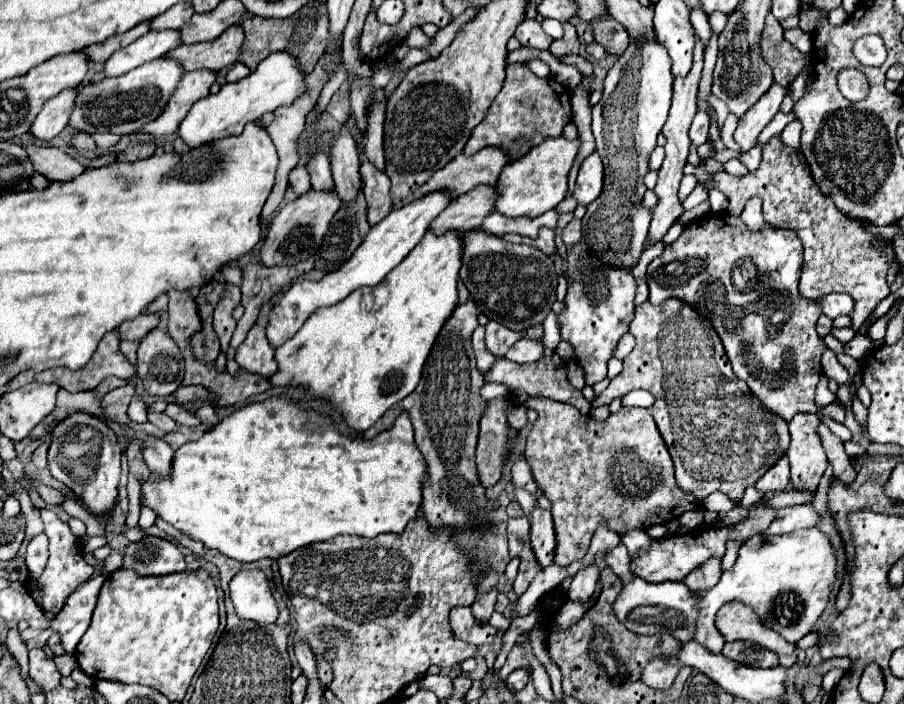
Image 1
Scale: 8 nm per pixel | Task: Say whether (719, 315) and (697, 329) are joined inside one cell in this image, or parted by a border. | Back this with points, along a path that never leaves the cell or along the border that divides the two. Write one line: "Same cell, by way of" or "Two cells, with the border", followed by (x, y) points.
Two cells, with the border (673, 298), (676, 297), (687, 302), (703, 316), (703, 319), (708, 319), (709, 323), (713, 324), (718, 336), (722, 339), (722, 344), (728, 357)

